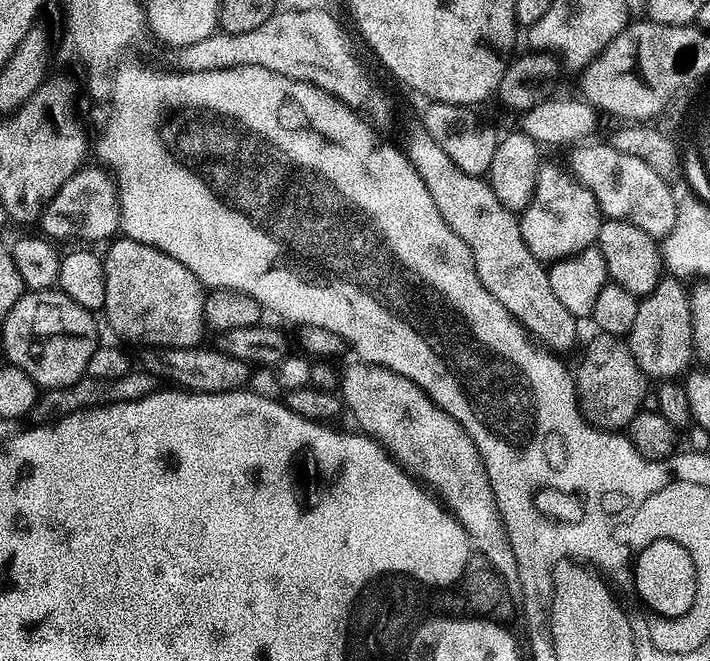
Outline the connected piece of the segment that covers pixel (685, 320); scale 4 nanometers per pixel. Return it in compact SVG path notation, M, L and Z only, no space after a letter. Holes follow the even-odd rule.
M662 278L651 294L640 300L634 326L628 331L626 343L634 362L644 375L656 382L680 378L689 371L694 360L692 347L692 304L690 292L676 278ZM656 379L656 380L655 380Z

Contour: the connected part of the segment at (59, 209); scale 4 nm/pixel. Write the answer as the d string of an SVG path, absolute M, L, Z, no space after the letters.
M81 166L62 186L62 190L54 194L54 198L41 212L38 227L47 237L58 242L61 242L60 240L108 242L121 231L120 192L116 188L116 181L111 171L103 166L88 167Z

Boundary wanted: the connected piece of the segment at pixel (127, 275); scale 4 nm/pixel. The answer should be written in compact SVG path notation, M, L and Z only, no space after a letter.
M116 238L107 245L108 253L103 253L104 273L106 274L106 302L102 309L102 316L108 319L108 324L121 336L124 340L129 340L132 344L149 344L147 347L152 350L162 348L194 348L201 343L200 340L206 333L206 325L204 323L204 298L206 289L201 284L200 279L194 274L190 274L190 270L186 264L178 262L173 256L167 256L166 253L157 248L152 248L148 244L143 244L137 240L129 240L127 238Z

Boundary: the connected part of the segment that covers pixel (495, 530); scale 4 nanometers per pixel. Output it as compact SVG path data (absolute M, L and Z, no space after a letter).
M355 363L350 365L344 374L342 372L338 385L343 407L347 411L349 408L353 418L356 419L355 427L363 435L371 436L378 441L409 476L439 497L444 507L452 513L453 518L466 529L472 539L472 547L488 552L492 555L492 560L497 561L496 567L500 567L506 577L506 586L513 601L523 601L524 595L518 578L518 558L514 558L514 546L510 546L510 538L500 517L494 490L490 490L490 478L486 474L482 454L478 454L478 446L474 446L470 434L466 434L464 427L454 418L450 418L450 414L446 414L446 410L438 407L418 385L410 382L410 378L402 378L402 374L394 374L394 370L377 364Z

